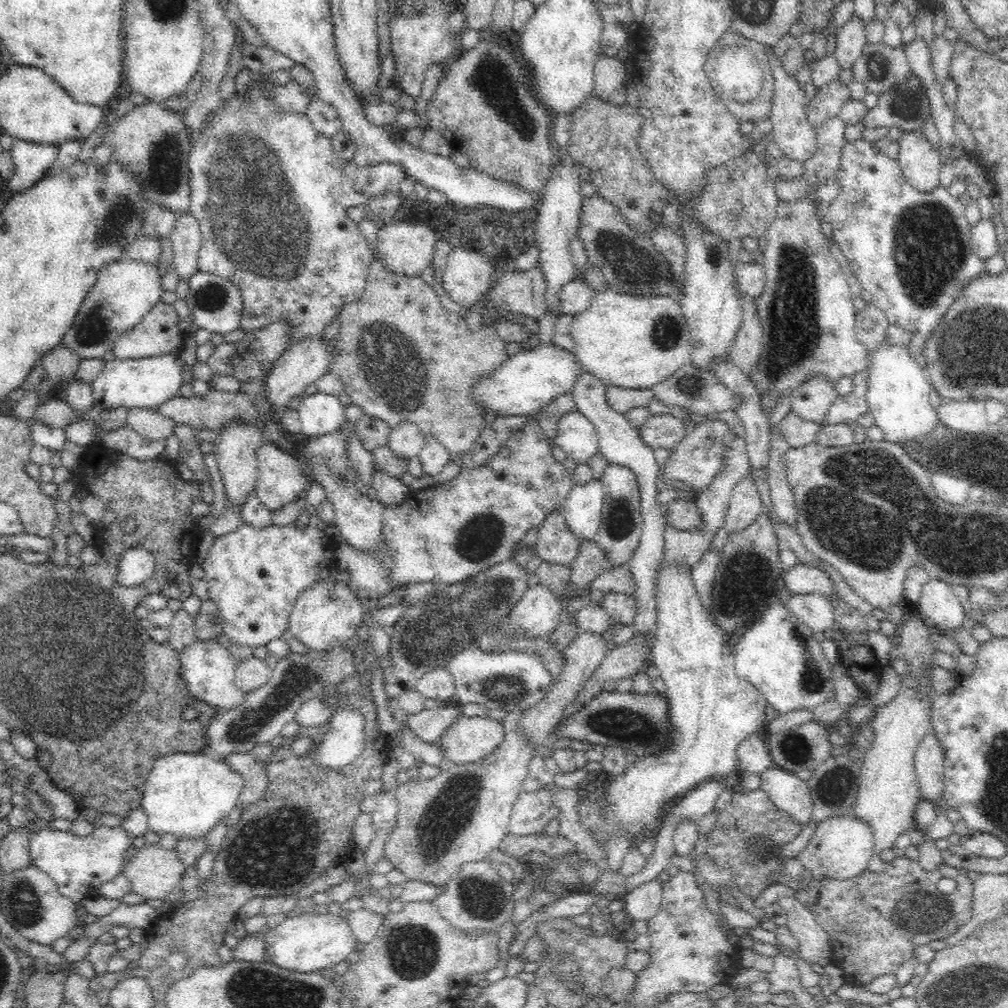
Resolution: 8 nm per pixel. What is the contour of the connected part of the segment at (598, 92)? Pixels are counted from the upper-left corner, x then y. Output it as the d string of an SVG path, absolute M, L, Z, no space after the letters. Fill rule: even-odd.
M600 55L594 69L593 96L609 101L614 95L622 95L626 89L627 73L624 64L616 57Z

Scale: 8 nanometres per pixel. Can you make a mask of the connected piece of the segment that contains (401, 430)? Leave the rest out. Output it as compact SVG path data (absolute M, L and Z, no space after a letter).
M403 421L391 428L388 448L396 456L412 458L419 456L425 443L425 434L418 426L409 421Z

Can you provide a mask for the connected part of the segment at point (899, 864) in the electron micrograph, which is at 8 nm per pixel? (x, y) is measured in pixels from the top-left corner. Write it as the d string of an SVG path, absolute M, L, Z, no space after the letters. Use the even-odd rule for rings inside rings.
M896 857L887 863L886 871L881 875L866 871L843 881L822 879L820 896L811 912L814 921L828 933L832 945L831 960L842 969L845 980L856 986L865 986L884 974L895 974L907 960L915 957L917 947L929 946L935 940L946 940L955 930L963 927L971 919L974 906L974 881L968 874L970 870L945 863L936 870L926 872L917 860ZM945 877L956 881L956 890L952 894L941 894L937 888L939 881Z

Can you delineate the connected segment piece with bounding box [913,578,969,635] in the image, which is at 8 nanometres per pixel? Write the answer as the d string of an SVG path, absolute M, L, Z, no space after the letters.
M932 578L924 585L922 598L913 606L926 623L947 635L969 629L964 624L964 605L954 594L952 587L947 582Z

